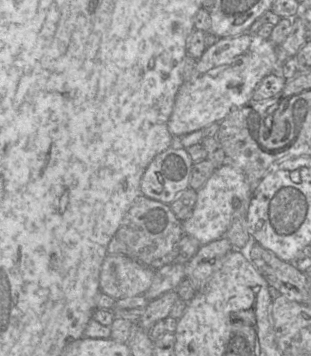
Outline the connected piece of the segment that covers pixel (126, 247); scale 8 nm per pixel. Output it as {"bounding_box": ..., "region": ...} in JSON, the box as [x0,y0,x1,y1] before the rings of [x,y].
{"bounding_box":[107,195,183,270],"region":[[[140,195],[123,217],[108,244],[107,253],[126,255],[157,270],[166,265],[167,256],[183,236],[182,221],[176,217],[169,204]]]}

